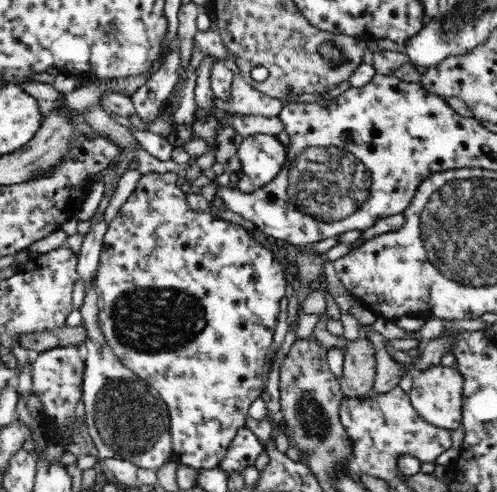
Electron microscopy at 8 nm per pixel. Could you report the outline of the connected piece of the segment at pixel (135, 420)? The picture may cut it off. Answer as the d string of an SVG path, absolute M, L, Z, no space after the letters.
M95 280L88 284L85 289L86 297L82 308L80 308L83 325L86 326L88 337L84 343L84 380L83 380L83 402L86 406L86 436L93 447L94 452L99 457L116 458L128 460L140 468L160 468L163 464L173 460L172 437L169 431L171 420L169 411L164 400L157 390L140 378L135 372L120 362L114 354L112 347L108 346L106 338L102 335L98 325L99 307L97 302L100 300L95 290Z

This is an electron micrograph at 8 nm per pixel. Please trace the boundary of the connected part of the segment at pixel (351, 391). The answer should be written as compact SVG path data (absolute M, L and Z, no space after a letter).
M366 338L348 342L343 356L343 375L339 380L345 398L362 398L374 388L376 361L374 346Z

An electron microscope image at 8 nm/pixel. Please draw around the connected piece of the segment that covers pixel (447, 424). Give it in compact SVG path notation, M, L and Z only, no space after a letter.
M438 364L430 366L422 372L417 372L412 379L412 389L409 398L416 413L426 422L445 428L446 430L456 430L462 420L462 394L464 379L454 366L443 366Z

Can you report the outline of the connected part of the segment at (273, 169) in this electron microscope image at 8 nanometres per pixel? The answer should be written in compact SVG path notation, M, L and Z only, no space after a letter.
M262 133L243 137L237 156L256 189L271 184L287 161L284 144L276 136Z

